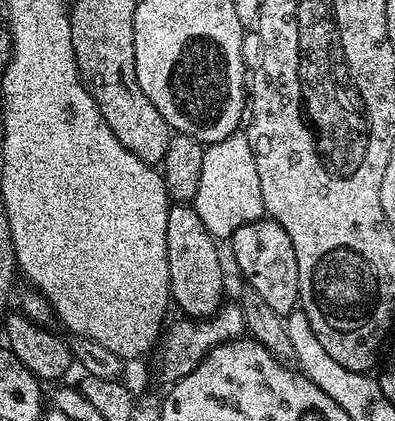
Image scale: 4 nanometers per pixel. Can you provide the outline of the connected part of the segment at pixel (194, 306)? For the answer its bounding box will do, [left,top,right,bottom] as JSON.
[168,203,224,319]

